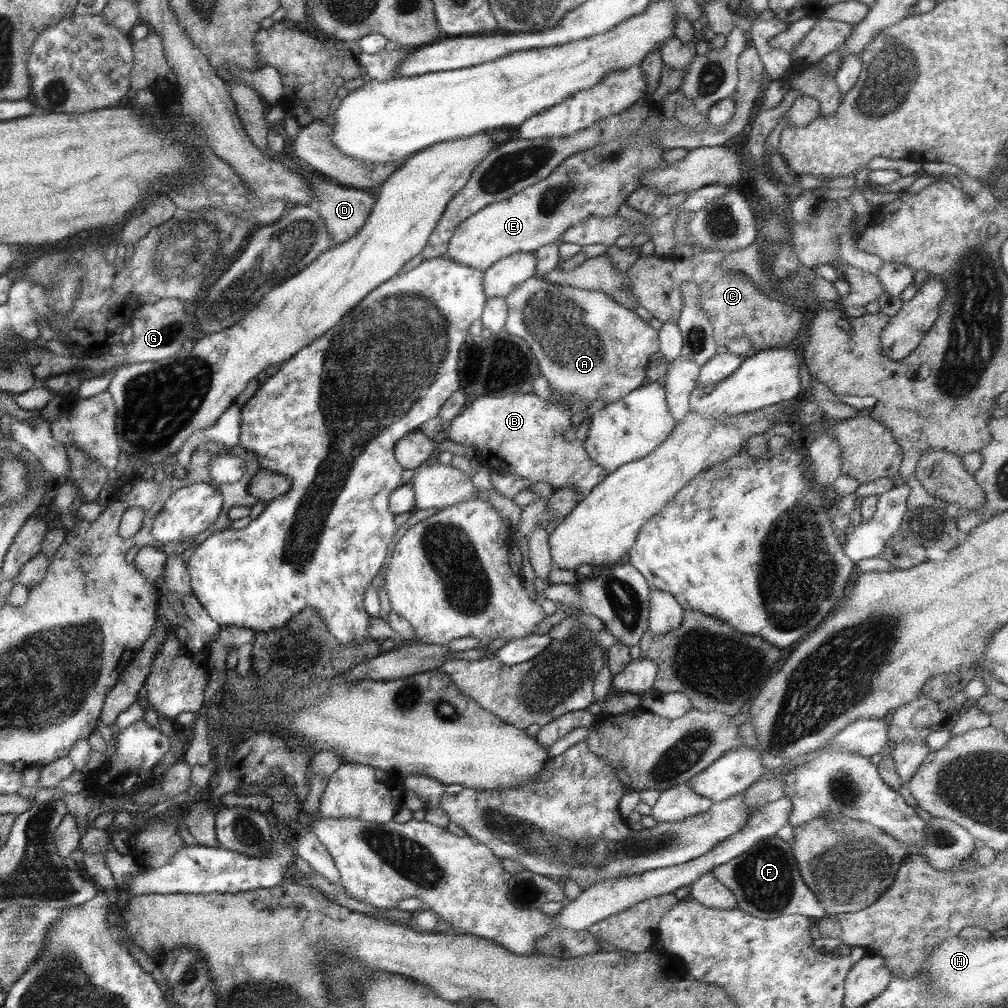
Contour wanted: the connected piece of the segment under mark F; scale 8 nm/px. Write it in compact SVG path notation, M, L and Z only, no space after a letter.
M776 835L762 838L749 850L714 866L710 873L735 897L736 908L767 920L779 915L803 915L822 918L825 912L799 876L790 845Z

